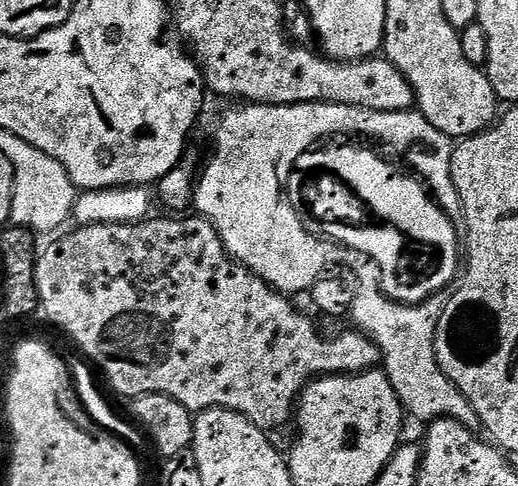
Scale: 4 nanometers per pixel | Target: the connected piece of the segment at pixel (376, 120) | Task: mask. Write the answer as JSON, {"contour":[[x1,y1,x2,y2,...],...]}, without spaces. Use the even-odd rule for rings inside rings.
{"contour":[[248,102,241,107,244,108,235,108,232,112,225,113,219,129,215,132,215,153,212,154,211,161,204,166,203,177,200,175,194,185,193,208,215,227,228,256,245,265,250,272,256,272,277,292,306,293,328,271,326,268,330,264,341,263,345,255,344,249,338,243,320,238,310,231,291,209,290,204,285,202,285,180,281,175,289,158,326,141,335,132,368,132,370,135,378,133,390,144,398,146,409,162,410,171,422,181,441,211,451,218,462,213,461,196,457,194,457,188,453,186,451,178,452,137,441,134,441,130,437,130,437,126,433,126,433,122,429,122,429,118,425,118,417,110,382,112,344,104,263,105]]}

